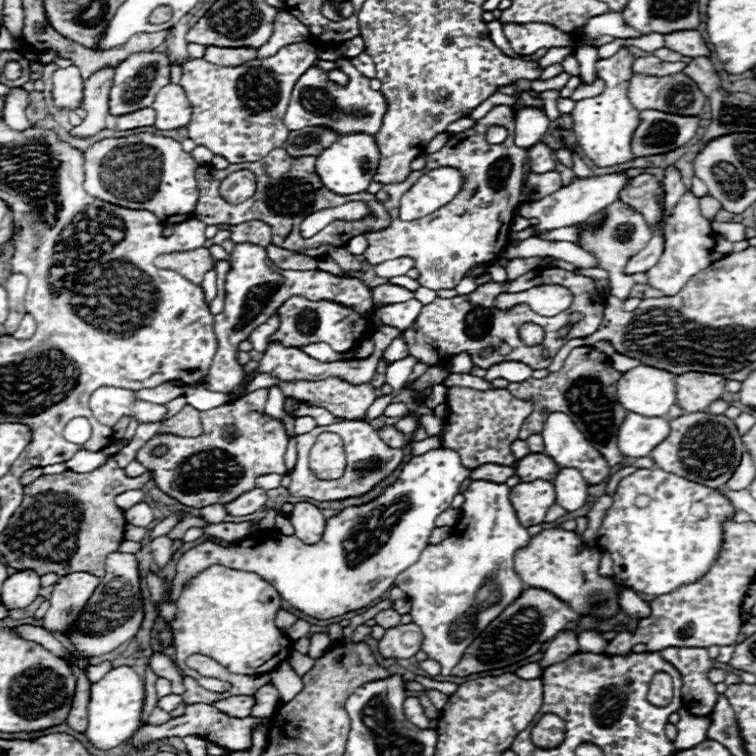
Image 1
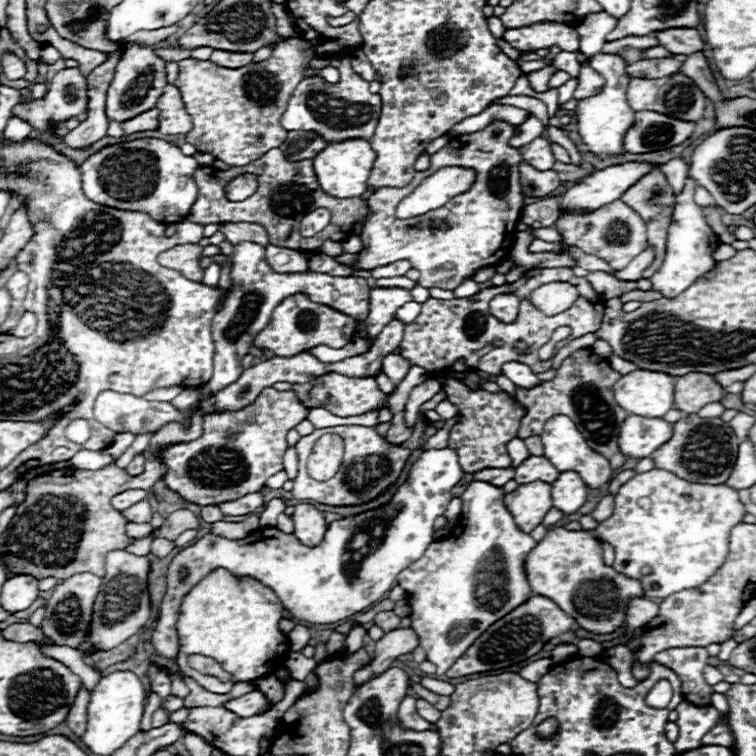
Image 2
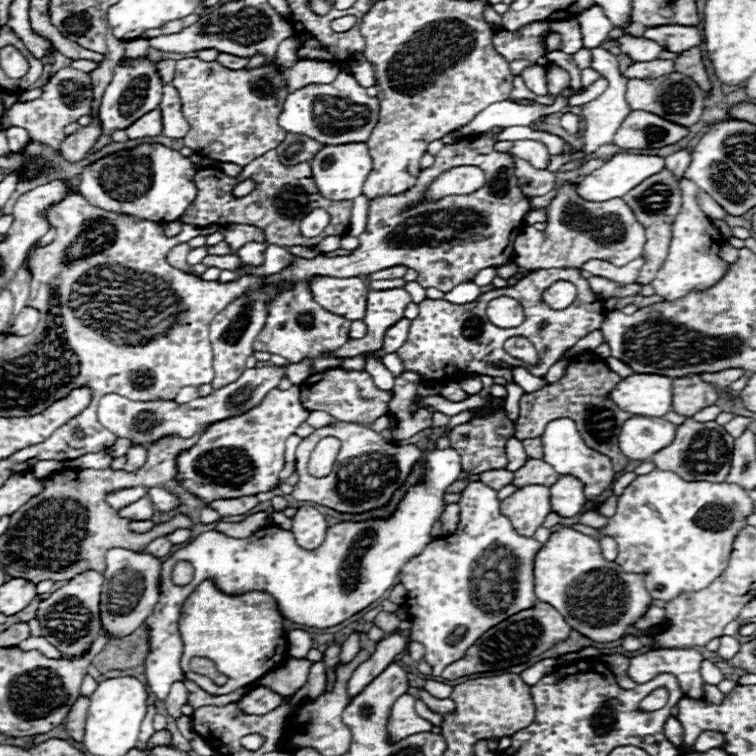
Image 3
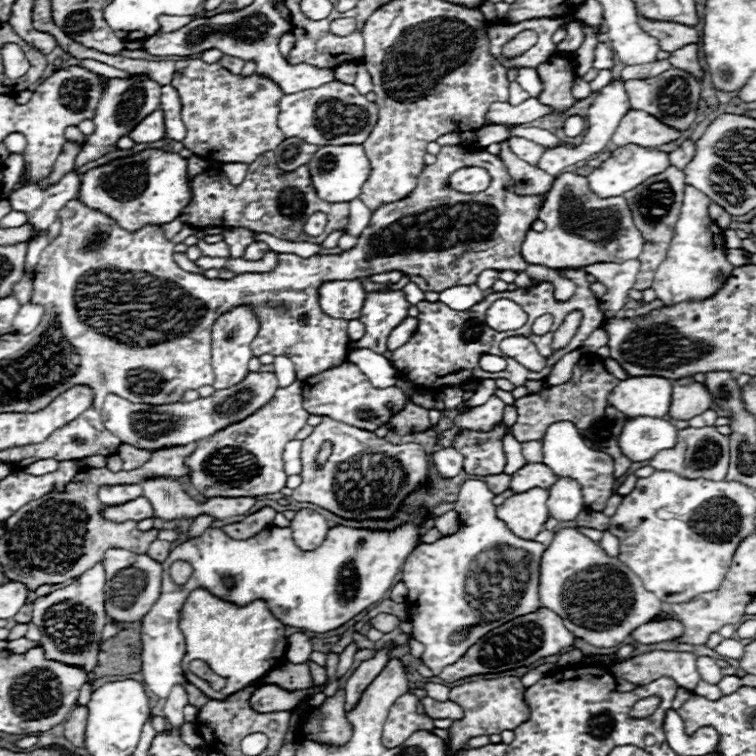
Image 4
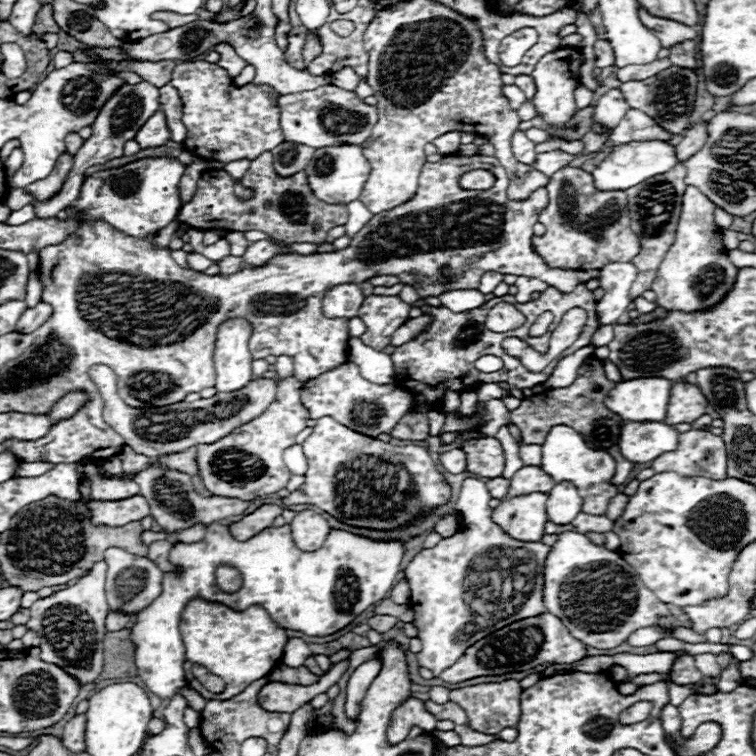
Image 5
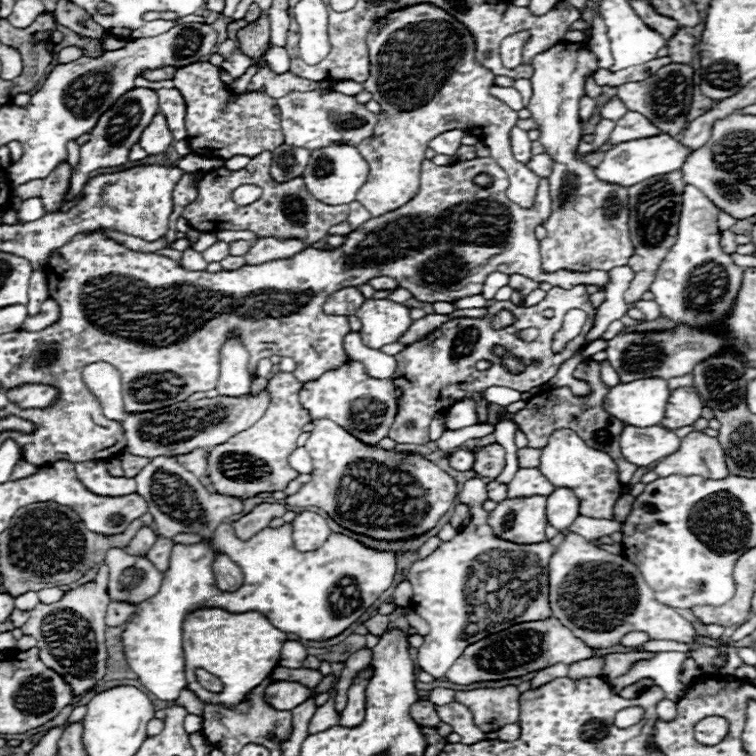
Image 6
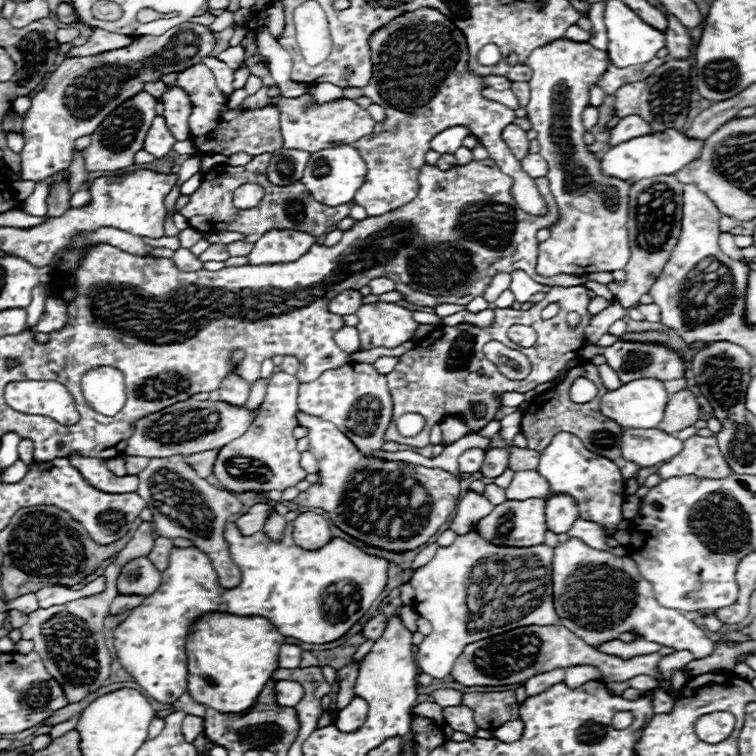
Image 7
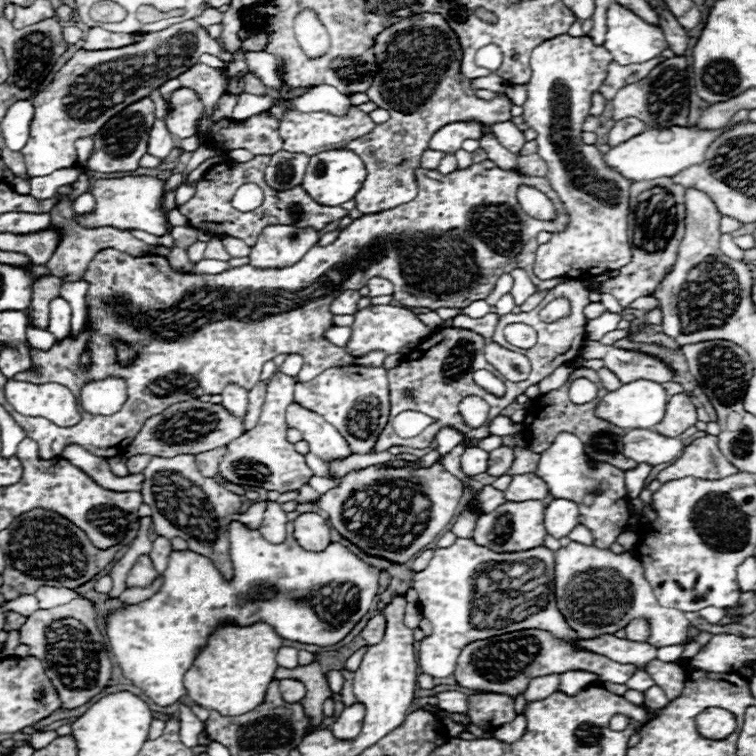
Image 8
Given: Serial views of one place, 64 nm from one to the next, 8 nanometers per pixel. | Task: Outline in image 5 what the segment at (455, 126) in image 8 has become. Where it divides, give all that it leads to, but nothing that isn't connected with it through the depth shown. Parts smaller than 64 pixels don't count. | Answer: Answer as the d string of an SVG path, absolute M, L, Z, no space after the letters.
M448 132L442 134L438 140L432 142L438 148L438 154L452 154L460 146L460 132Z

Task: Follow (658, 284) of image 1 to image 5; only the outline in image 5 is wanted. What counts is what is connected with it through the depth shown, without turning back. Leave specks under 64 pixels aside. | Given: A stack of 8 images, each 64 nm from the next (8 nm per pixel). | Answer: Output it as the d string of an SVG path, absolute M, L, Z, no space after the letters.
M694 186L686 188L682 200L682 216L678 222L676 240L658 268L652 292L656 294L656 304L666 312L692 314L720 304L720 300L724 300L724 296L732 290L738 268L728 260L726 248L722 244L722 230L714 222L716 204L712 204Z

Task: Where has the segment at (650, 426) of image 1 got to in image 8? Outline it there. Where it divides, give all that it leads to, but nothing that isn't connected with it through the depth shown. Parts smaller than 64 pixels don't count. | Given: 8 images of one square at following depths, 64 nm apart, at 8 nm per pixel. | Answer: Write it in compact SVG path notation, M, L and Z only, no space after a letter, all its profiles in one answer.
M634 430L624 434L624 454L638 464L666 464L682 454L682 440L666 438L654 430Z

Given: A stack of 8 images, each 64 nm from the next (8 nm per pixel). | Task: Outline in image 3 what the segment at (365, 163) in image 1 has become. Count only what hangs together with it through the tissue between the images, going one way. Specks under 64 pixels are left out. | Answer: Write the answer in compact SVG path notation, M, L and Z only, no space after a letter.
M364 142L340 144L340 146L324 146L312 160L312 178L318 186L318 192L328 200L354 200L362 194L362 184L372 170L372 158L368 146Z

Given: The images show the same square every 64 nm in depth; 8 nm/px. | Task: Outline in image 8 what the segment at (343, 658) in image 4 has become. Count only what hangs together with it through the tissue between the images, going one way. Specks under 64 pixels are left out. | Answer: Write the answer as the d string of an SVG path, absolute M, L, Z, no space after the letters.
M280 680L280 690L286 702L298 702L306 696L306 686L300 680Z

